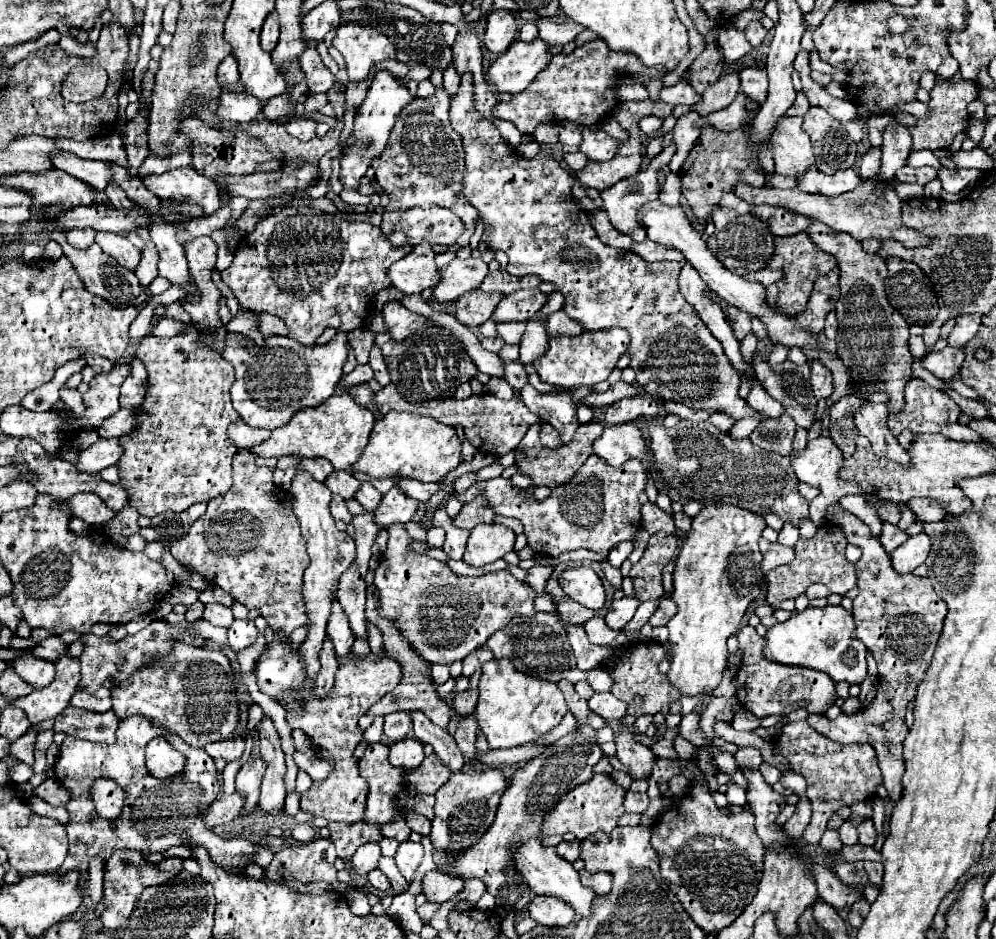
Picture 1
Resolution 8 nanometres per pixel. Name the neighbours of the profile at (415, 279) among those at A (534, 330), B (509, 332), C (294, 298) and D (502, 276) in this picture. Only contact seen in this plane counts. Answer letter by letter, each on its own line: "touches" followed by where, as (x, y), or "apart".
A: apart
B: apart
C: touches (393, 263)
D: apart

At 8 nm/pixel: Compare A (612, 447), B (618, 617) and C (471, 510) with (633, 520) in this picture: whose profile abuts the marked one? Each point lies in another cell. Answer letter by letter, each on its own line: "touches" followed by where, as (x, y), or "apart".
A: touches (622, 464)
B: apart
C: touches (485, 502)

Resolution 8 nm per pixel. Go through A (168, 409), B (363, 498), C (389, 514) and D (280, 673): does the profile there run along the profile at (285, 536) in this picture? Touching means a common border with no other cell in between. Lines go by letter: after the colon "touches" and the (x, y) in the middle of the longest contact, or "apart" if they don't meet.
A: touches (231, 478)
B: apart
C: apart
D: touches (284, 631)

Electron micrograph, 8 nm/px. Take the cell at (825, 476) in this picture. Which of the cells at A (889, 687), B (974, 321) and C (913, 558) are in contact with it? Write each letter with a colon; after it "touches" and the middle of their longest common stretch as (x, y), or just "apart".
A: touches (828, 506)
B: apart
C: apart

